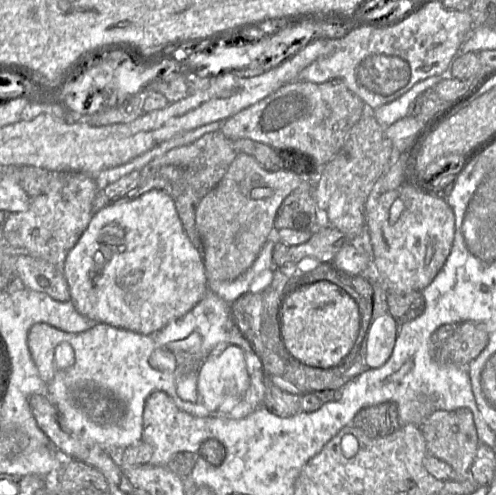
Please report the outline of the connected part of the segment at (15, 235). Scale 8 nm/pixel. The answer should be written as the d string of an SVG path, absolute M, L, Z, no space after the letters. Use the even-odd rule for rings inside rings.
M78 172L53 173L48 188L41 195L31 198L28 210L6 213L2 241L25 250L30 257L64 266L68 253L93 217L93 202L98 191L93 176Z

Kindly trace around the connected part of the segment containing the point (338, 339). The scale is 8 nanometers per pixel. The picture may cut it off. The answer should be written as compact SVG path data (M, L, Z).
M319 281L285 296L280 324L284 346L293 358L311 367L330 368L338 365L355 344L360 328L359 307L340 287Z

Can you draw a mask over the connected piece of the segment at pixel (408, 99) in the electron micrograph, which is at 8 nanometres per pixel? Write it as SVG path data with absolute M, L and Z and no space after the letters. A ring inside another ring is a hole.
M432 76L419 81L402 96L373 110L374 117L383 127L388 127L399 119L404 118L416 98L426 90L435 88L442 77Z

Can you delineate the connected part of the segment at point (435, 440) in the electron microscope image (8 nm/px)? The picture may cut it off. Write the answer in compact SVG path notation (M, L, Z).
M465 408L451 411L437 409L421 425L428 455L448 463L454 470L456 478L468 478L471 464L475 458L480 441L474 425L472 413Z

